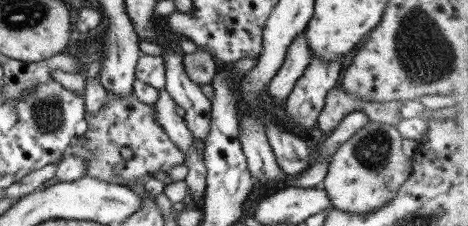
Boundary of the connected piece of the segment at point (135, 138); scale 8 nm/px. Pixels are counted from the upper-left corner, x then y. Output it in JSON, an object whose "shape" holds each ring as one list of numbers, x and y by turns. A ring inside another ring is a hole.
{"shape":[[107,91,104,105,95,115,86,114,88,129,84,137,77,136,69,146,69,153,80,156,88,164,88,173,98,180,128,187,132,179,154,177,152,172,166,173,174,166,185,163,185,156,176,147,174,141,166,135,160,123,154,119,156,105,146,105,134,95,124,99,114,98],[121,147,129,147,133,151,131,159,126,160,120,152]]}

